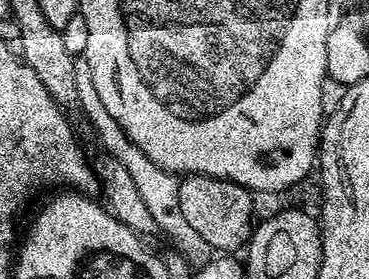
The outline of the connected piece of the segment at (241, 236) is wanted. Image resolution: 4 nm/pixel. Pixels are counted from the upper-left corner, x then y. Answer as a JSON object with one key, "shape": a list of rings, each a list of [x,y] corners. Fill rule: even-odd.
{"shape":[[[185,175],[180,179],[178,202],[182,205],[182,213],[186,216],[187,223],[201,235],[202,241],[209,243],[213,252],[216,253],[236,253],[239,247],[241,250],[251,239],[254,230],[252,199],[254,199],[253,192],[234,181],[226,181],[209,175]]]}

